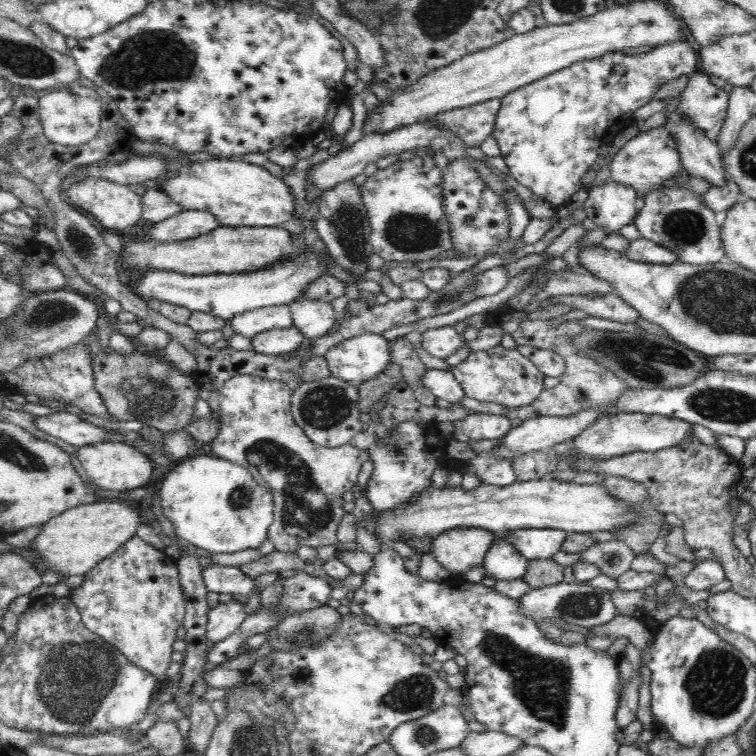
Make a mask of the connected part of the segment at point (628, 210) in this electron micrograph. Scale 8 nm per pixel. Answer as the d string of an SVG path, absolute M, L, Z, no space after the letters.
M608 181L589 190L583 209L586 217L607 236L620 235L620 230L636 219L641 203L639 195L640 192L628 185Z

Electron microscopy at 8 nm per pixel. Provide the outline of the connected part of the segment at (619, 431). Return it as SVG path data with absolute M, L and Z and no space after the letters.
M617 412L598 417L592 426L586 428L582 434L572 440L571 445L576 447L576 451L584 457L607 459L636 451L648 453L674 448L694 437L692 423L677 418L641 412Z

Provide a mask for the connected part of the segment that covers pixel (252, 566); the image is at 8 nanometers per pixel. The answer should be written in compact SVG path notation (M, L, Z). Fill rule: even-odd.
M274 549L268 555L262 555L259 559L250 561L239 566L246 575L250 575L252 579L256 578L259 574L267 572L277 572L280 570L294 570L303 571L310 566L310 563L304 562L300 559L297 553L284 553Z

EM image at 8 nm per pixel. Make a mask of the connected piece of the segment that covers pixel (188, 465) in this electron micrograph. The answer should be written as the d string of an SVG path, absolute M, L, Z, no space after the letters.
M207 453L188 457L174 465L156 496L183 543L211 554L261 546L273 521L273 494L260 486L248 469Z

